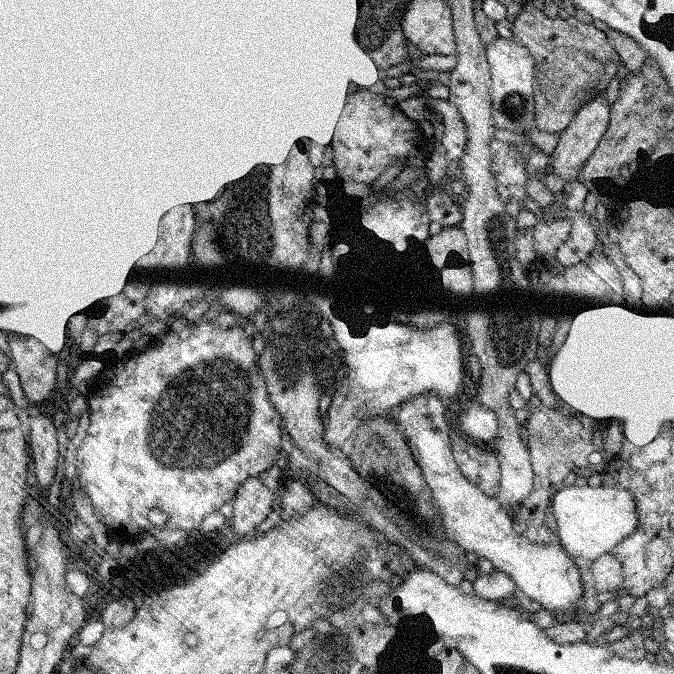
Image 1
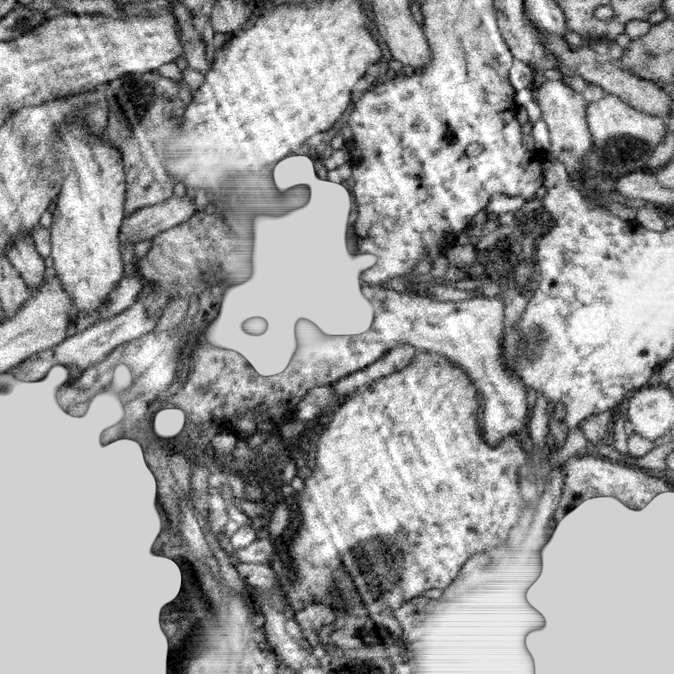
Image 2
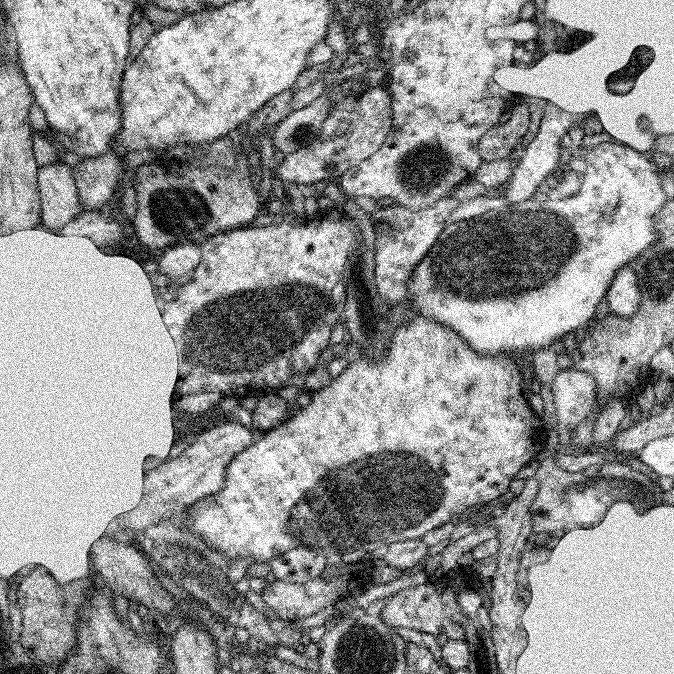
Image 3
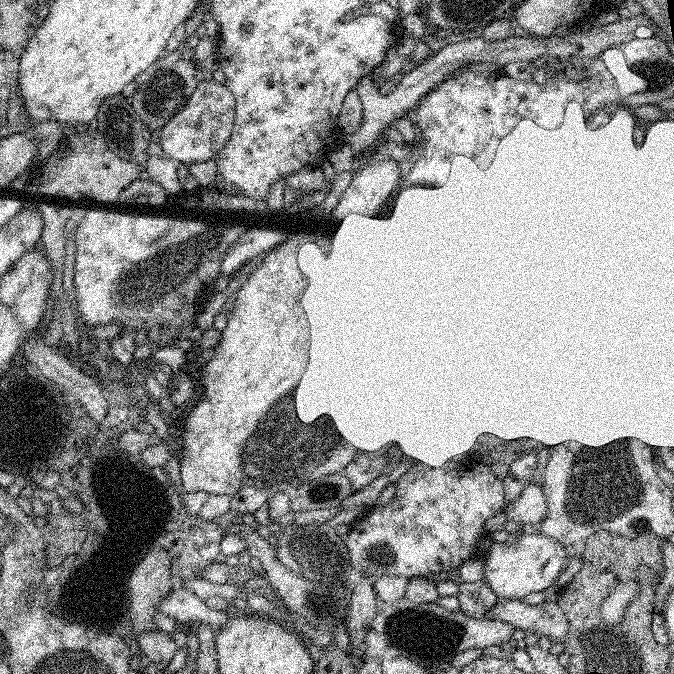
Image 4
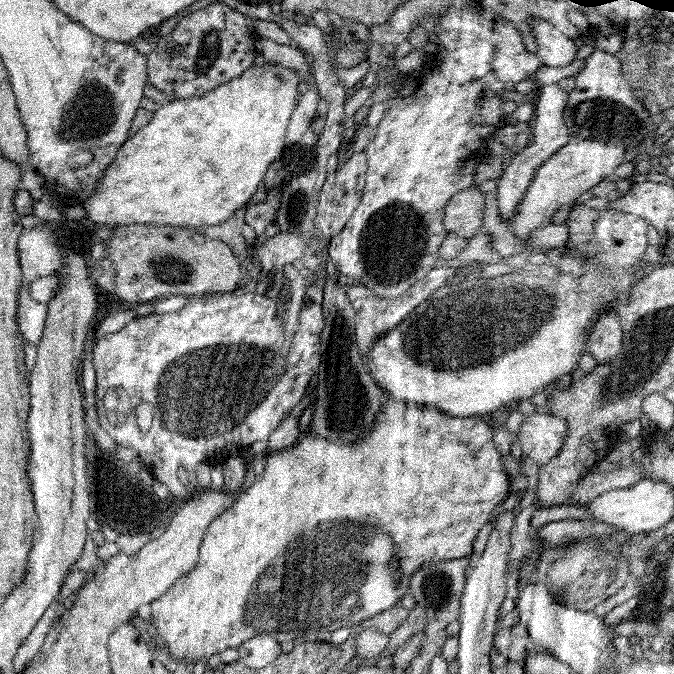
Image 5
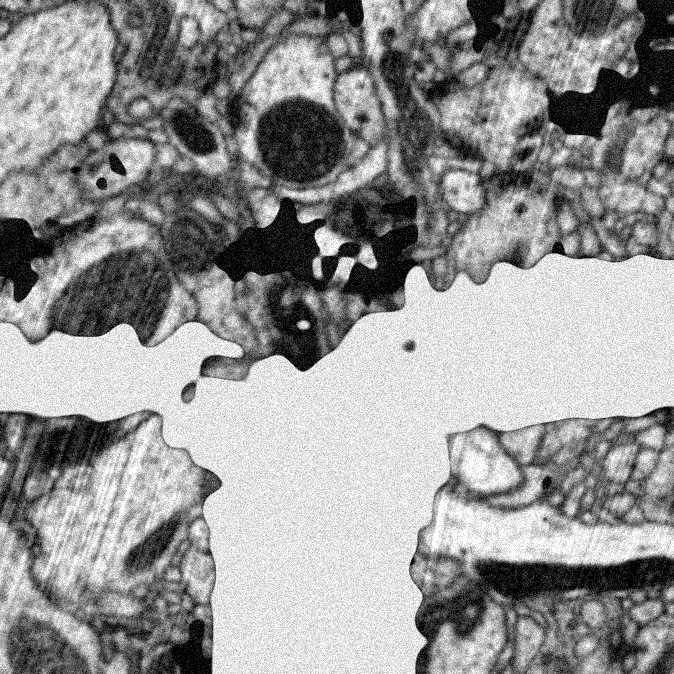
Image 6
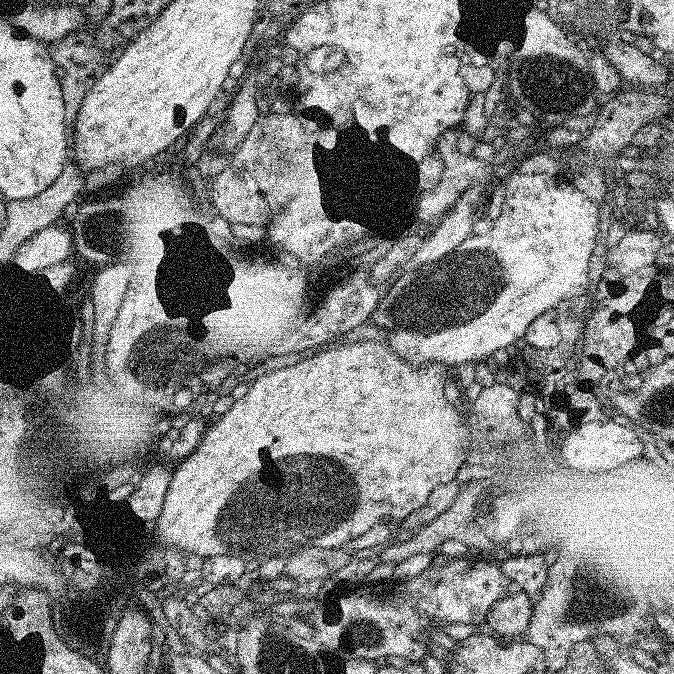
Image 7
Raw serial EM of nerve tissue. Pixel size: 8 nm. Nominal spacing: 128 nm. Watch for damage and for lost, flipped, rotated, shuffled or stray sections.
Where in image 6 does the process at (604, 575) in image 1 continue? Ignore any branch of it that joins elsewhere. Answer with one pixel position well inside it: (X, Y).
(521, 439)

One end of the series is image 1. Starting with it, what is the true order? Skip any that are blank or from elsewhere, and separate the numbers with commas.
1, 6, 5, 3, 7, 4, 2

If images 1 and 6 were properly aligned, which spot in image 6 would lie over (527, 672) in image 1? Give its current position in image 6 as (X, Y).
(457, 546)

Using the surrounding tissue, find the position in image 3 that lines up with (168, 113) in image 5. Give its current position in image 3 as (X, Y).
(163, 38)

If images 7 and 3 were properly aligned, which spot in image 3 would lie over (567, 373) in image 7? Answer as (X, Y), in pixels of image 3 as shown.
(666, 360)

